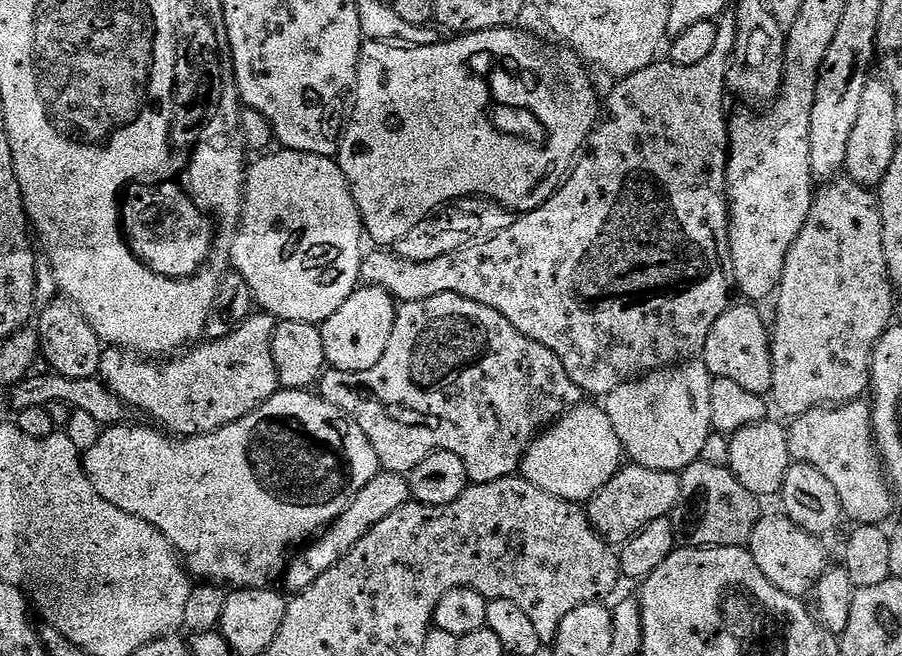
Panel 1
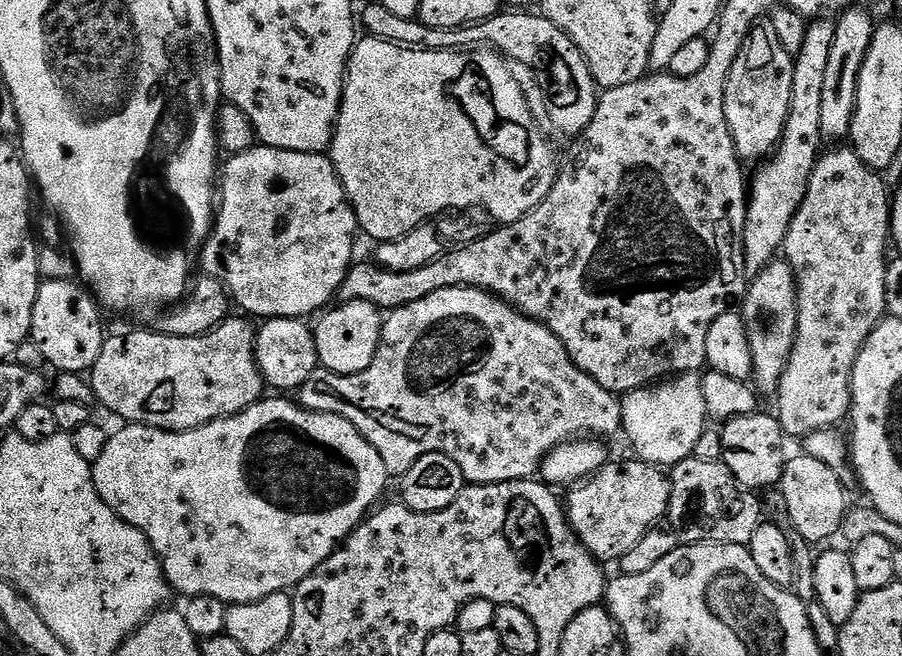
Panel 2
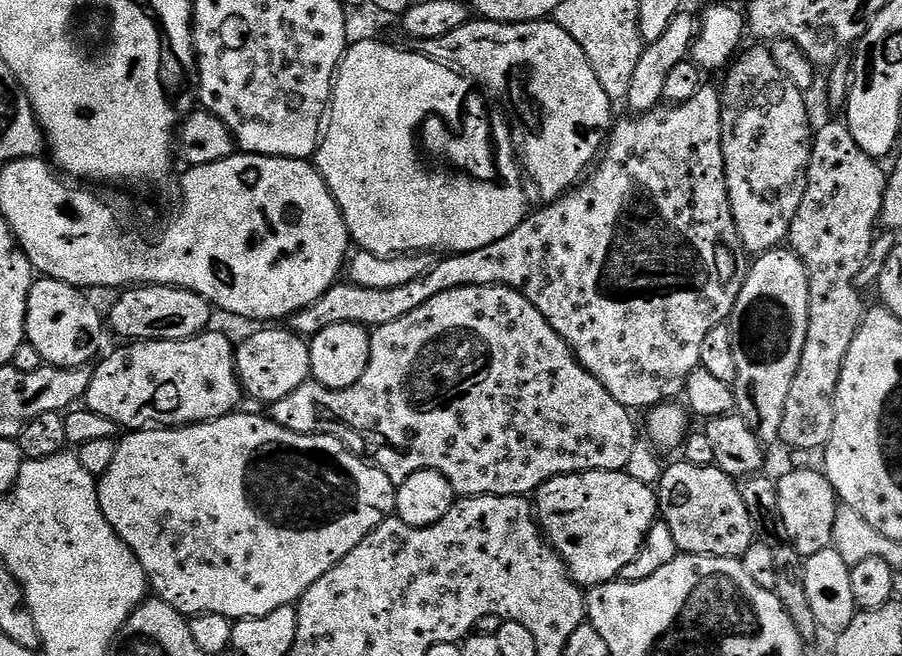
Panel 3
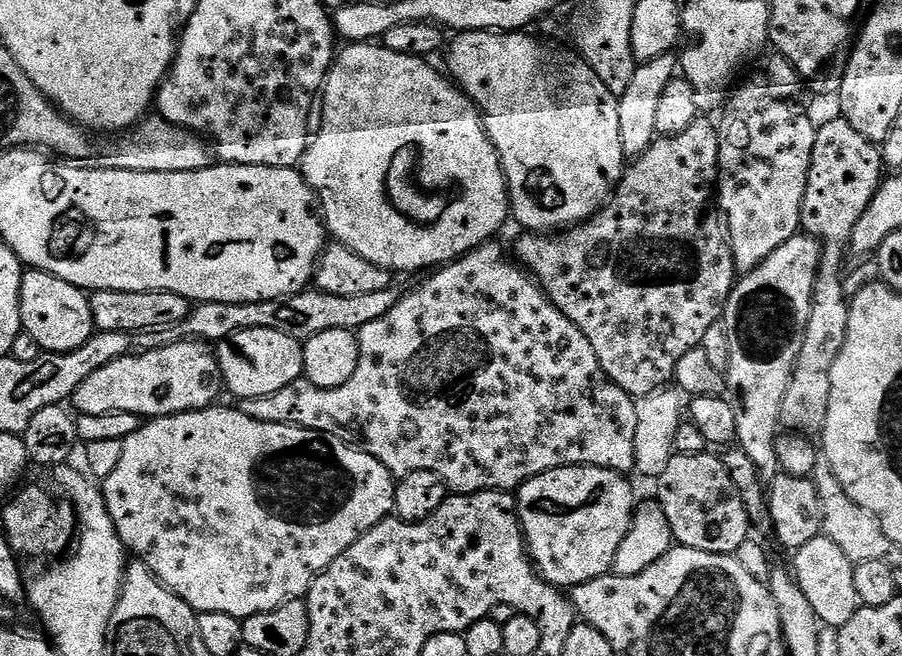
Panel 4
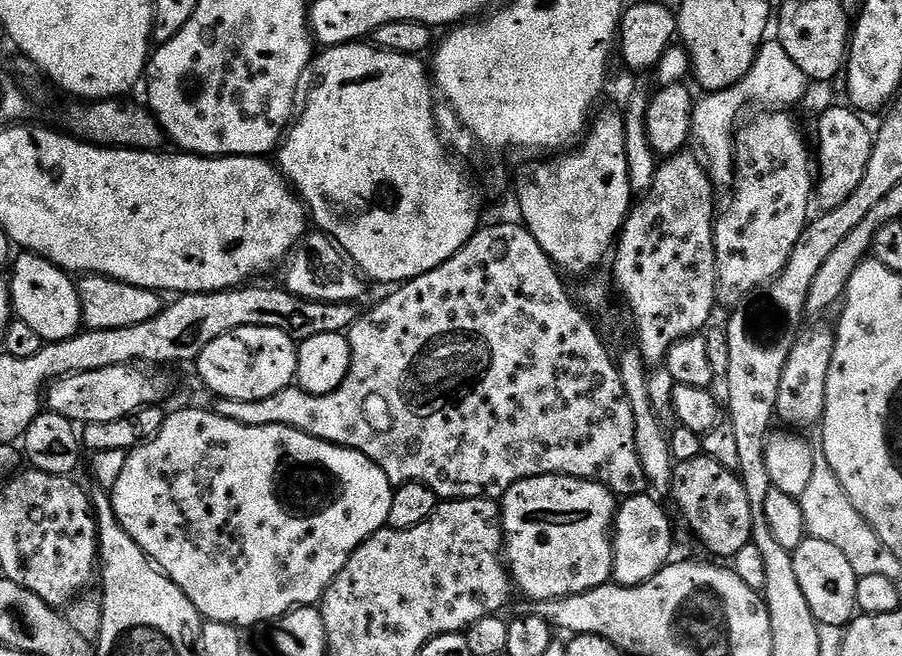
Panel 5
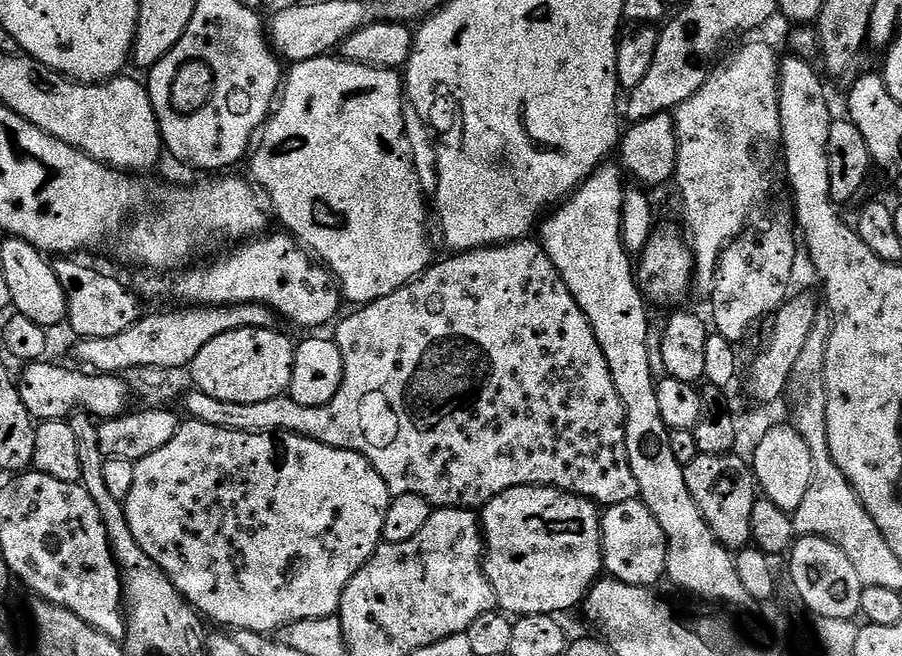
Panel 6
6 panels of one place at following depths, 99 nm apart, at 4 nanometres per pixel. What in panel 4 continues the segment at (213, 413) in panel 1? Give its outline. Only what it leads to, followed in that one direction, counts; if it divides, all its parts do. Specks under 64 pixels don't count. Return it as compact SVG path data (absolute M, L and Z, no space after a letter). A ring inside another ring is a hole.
M188 343L192 344L170 344L153 352L144 352L141 356L125 354L112 364L99 368L81 388L72 393L71 407L82 416L121 412L139 418L177 416L183 412L200 412L213 407L217 403L216 395L222 392L215 355L207 352L203 343Z

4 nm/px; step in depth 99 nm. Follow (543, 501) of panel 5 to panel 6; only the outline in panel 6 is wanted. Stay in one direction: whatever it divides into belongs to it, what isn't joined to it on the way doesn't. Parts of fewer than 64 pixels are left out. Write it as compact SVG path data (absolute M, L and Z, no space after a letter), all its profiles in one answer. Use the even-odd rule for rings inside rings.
M518 486L506 490L495 496L489 504L484 505L479 513L482 531L484 534L484 577L488 585L494 590L499 611L512 618L522 616L556 616L560 612L568 612L571 608L579 609L583 605L584 597L596 585L604 572L604 551L600 545L600 522L602 512L593 501L585 496L575 496L551 486Z

